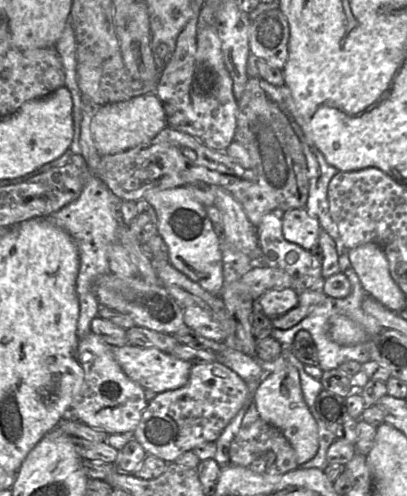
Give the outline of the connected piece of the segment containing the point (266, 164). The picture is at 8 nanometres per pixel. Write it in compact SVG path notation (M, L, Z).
M250 78L241 98L237 101L235 141L242 144L248 151L252 161L251 170L276 197L279 213L306 208L309 177L300 140L286 116L263 91L260 80L261 78Z

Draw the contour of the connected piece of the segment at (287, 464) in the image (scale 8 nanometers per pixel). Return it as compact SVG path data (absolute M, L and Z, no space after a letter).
M261 418L240 428L230 445L230 463L259 474L279 475L296 470L299 465L295 451L281 430Z

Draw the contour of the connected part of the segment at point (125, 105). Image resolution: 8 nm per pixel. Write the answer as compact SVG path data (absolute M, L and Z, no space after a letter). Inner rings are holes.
M155 93L100 106L90 124L92 138L101 156L117 154L147 143L166 127L165 111Z

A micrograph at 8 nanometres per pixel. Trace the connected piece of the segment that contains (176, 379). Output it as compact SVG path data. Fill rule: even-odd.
M113 346L112 353L131 380L157 394L186 385L193 365L154 347Z

